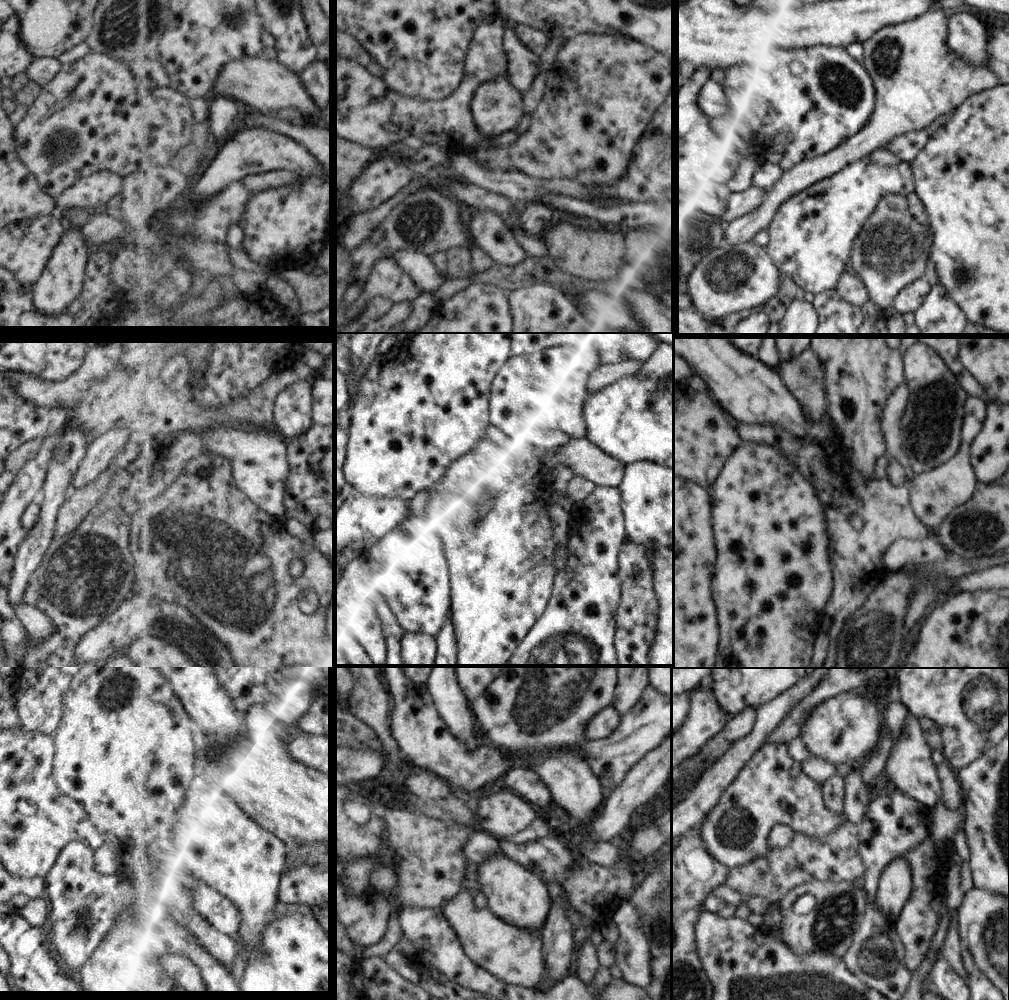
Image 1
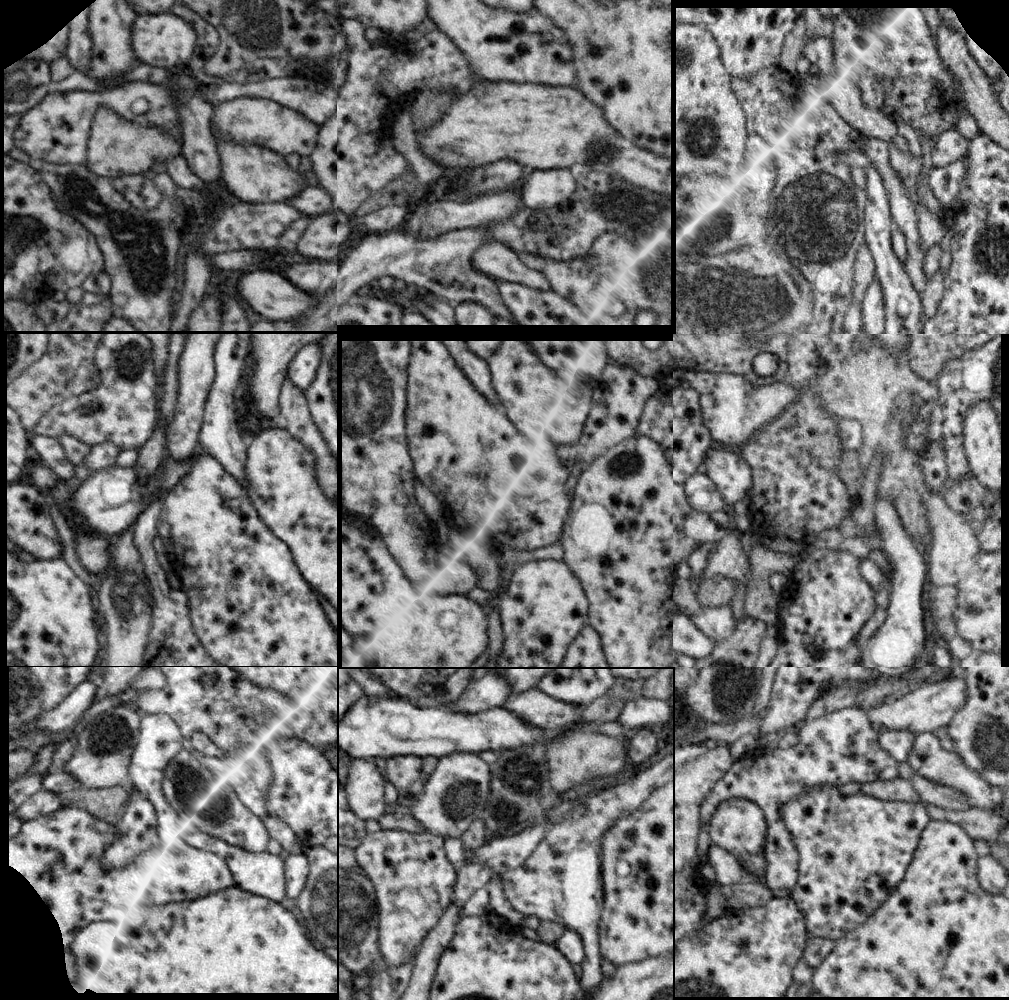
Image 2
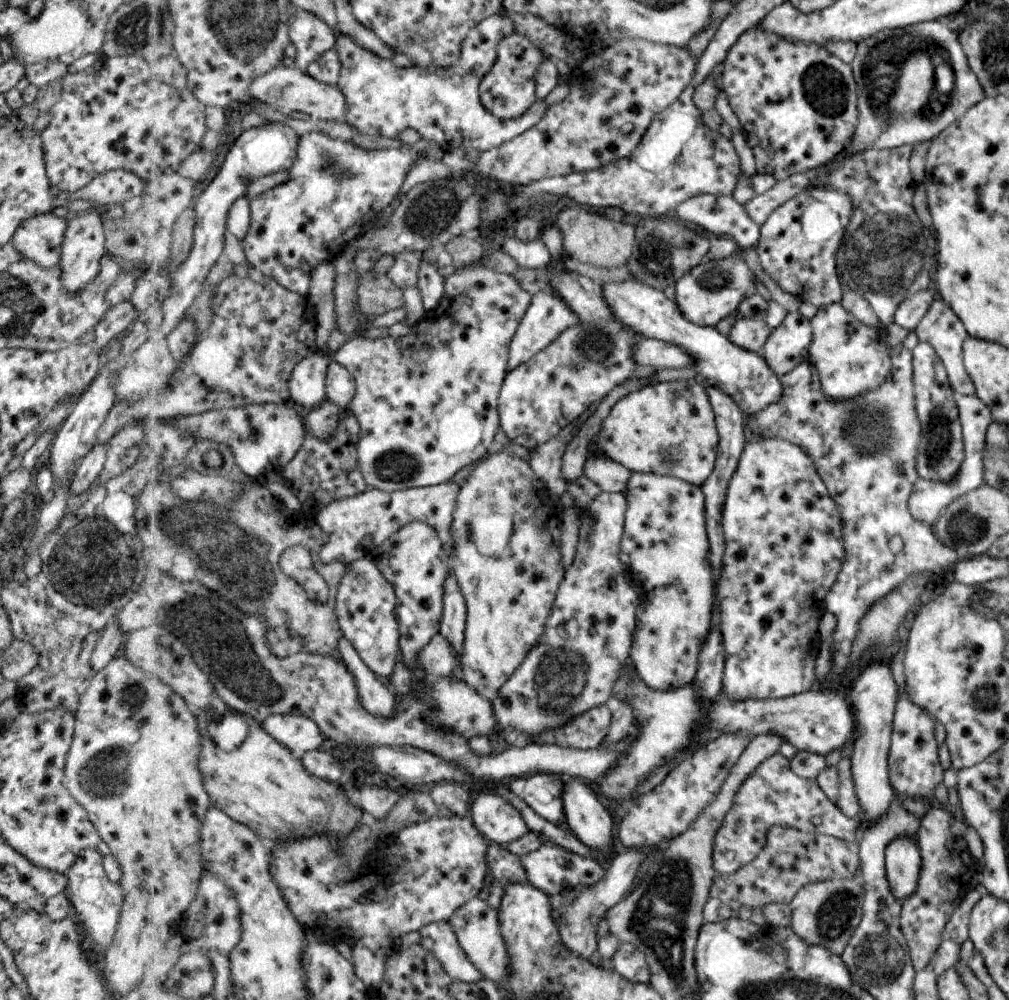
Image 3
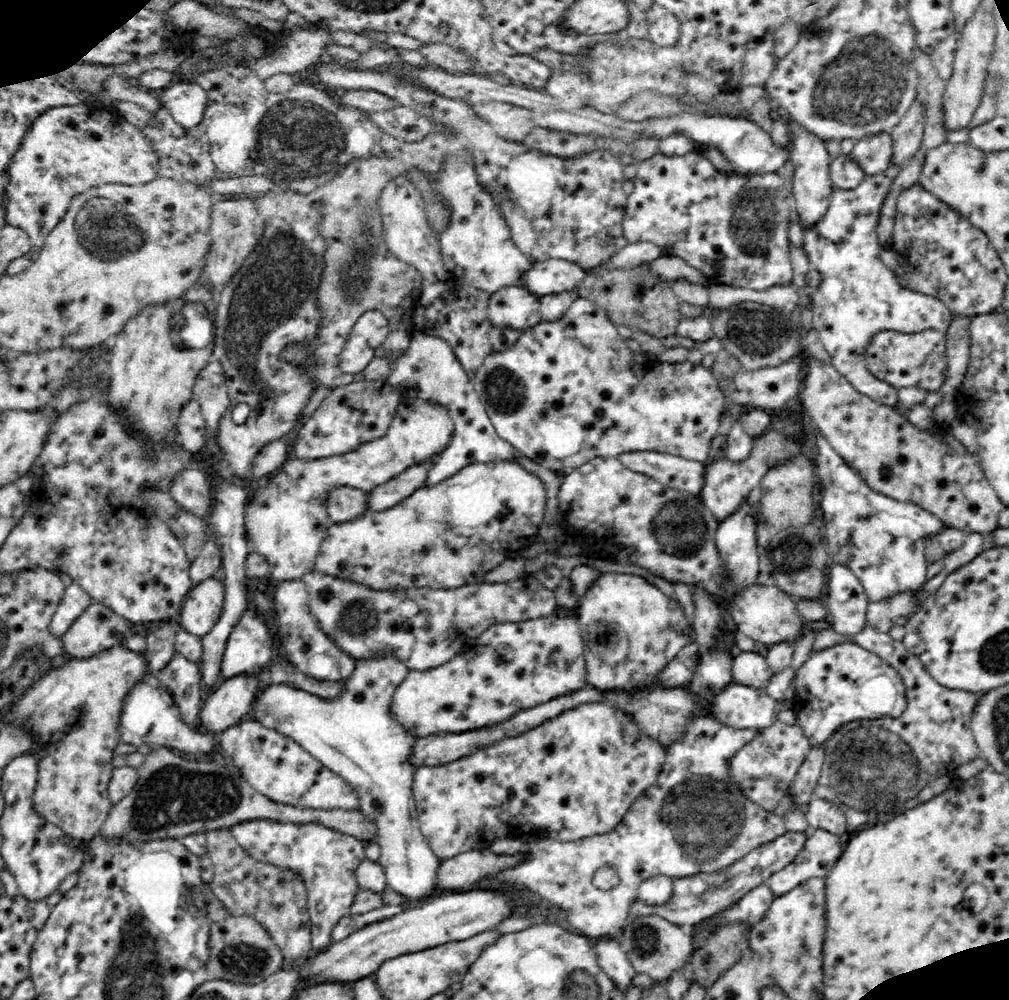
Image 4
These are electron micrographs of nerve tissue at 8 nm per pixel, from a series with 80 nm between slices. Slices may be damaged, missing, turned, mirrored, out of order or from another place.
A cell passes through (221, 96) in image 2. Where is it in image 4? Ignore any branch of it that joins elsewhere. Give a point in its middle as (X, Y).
(74, 601)

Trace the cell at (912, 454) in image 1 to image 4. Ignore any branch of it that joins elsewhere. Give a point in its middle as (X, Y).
(694, 899)

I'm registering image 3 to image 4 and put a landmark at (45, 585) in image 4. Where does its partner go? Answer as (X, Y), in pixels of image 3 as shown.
(418, 959)

